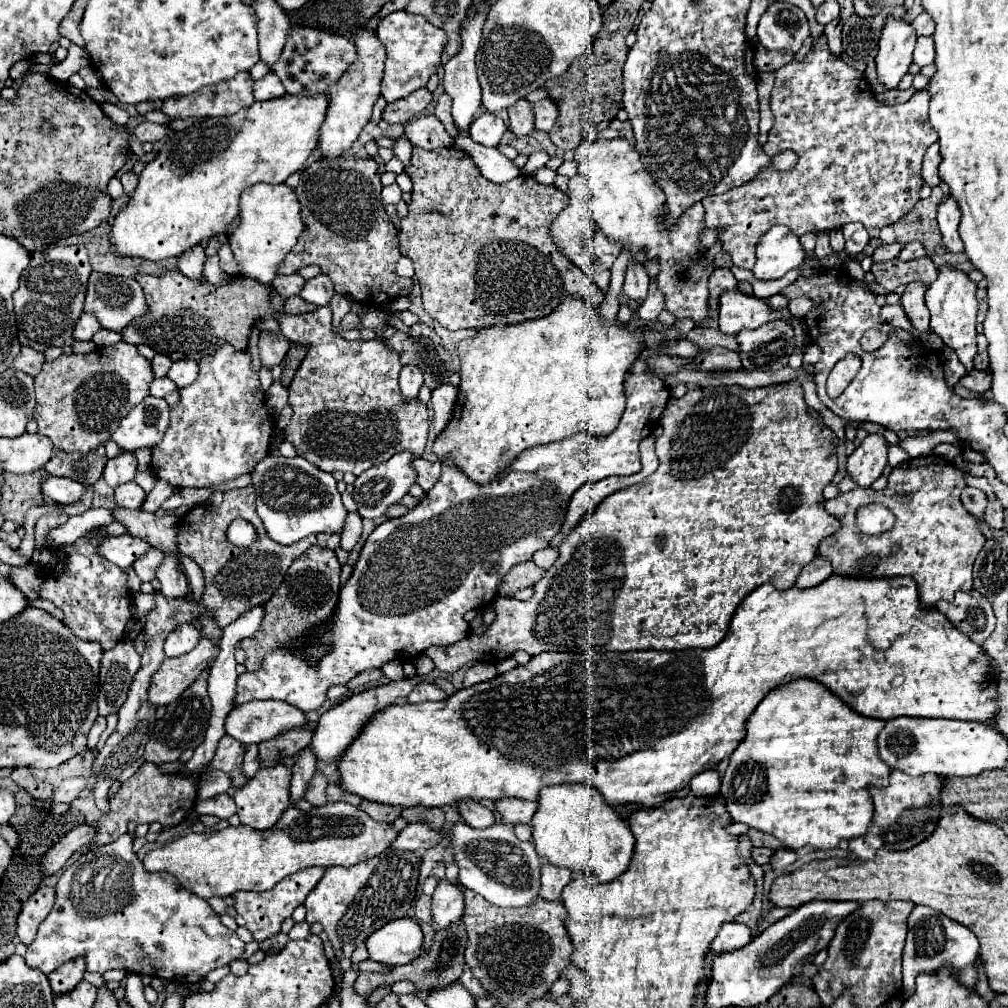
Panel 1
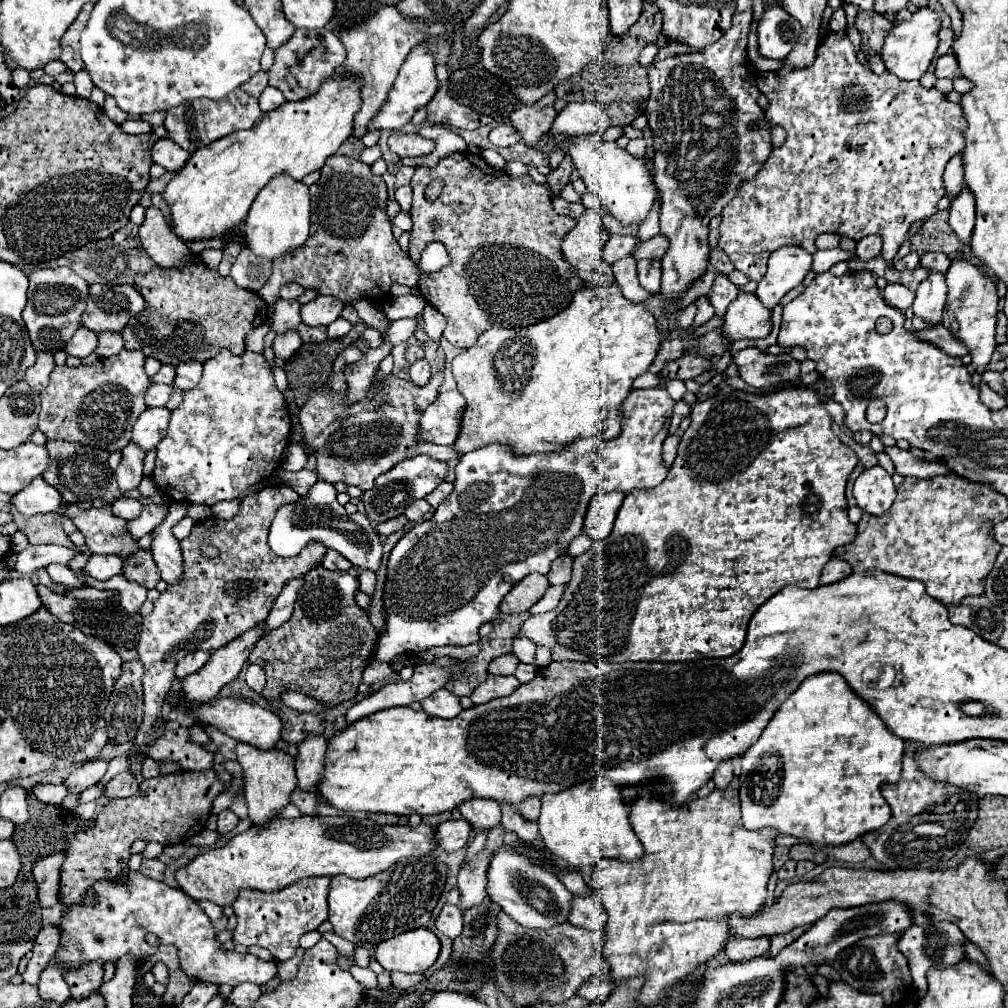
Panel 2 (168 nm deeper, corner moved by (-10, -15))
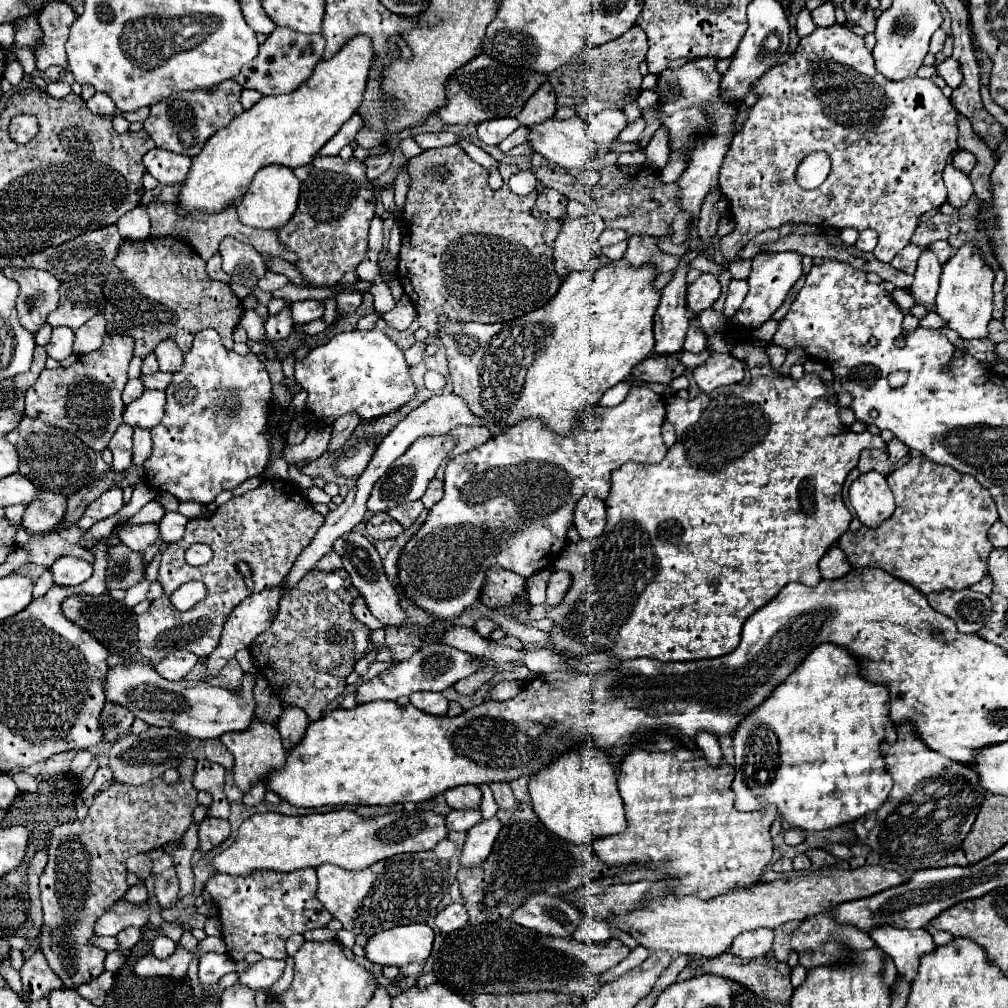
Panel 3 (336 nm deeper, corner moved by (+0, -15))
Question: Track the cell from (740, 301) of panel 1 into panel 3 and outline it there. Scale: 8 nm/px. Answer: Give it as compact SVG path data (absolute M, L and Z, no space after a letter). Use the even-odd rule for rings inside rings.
M734 278L730 280L728 296L726 296L726 302L724 302L724 316L726 318L732 318L736 314L736 310L740 308L740 304L746 298L746 292L748 292L748 282L746 280L734 280Z

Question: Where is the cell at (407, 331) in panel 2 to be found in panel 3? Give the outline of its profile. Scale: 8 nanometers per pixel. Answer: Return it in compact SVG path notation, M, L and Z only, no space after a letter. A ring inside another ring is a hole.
M400 296L396 308L394 308L392 312L384 314L382 318L384 318L392 328L396 328L396 330L406 330L406 328L414 322L416 310L414 310L412 302L408 300L408 296Z

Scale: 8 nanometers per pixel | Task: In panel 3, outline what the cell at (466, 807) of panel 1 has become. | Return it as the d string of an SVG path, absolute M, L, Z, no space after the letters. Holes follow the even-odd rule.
M468 786L464 788L452 788L452 792L444 792L444 798L450 808L454 810L464 810L464 808L478 808L482 800L482 792L478 786Z

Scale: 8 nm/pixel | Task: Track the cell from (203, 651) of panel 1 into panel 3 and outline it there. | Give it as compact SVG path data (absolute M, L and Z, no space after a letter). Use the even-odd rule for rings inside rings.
M278 584L272 590L264 590L260 594L250 596L248 600L244 600L242 604L238 604L232 610L232 616L228 616L228 620L226 620L226 626L224 626L224 632L222 632L218 648L208 656L208 676L216 676L228 664L228 660L234 658L234 654L238 650L250 648L250 644L256 640L256 636L272 626L272 620L276 618L276 608L278 608L280 598L282 596L280 596L280 584Z

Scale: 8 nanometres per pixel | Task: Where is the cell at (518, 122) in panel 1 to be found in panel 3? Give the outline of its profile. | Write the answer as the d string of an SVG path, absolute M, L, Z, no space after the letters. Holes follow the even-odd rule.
M546 80L546 84L540 86L536 94L532 94L532 100L528 100L528 104L524 104L518 120L522 126L540 124L542 120L552 118L556 108L558 108L556 106L556 92L554 92L552 84Z

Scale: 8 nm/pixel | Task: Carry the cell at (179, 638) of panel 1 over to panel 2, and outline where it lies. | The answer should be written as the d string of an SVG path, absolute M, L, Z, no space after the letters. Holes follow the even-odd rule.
M196 650L196 652L190 652L188 656L184 656L178 666L176 666L176 676L178 678L184 678L188 674L194 674L198 672L206 662L208 662L208 652L202 652L202 650Z

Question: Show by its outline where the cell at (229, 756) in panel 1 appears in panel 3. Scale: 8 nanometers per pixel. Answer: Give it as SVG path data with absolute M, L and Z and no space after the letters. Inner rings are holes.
M194 760L180 764L180 782L174 786L164 784L162 778L140 786L114 782L94 798L84 820L60 824L52 832L48 866L40 876L44 906L40 950L66 988L76 988L104 972L106 950L94 946L90 938L96 936L96 920L130 888L126 882L126 860L134 854L178 842L190 826L192 812L198 806L198 792L190 780L194 764Z

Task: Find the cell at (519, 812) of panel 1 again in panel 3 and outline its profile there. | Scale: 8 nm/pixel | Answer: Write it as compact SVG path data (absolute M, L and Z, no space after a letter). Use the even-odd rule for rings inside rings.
M520 776L516 780L510 782L512 792L516 796L518 802L530 802L530 794L528 794L528 776Z

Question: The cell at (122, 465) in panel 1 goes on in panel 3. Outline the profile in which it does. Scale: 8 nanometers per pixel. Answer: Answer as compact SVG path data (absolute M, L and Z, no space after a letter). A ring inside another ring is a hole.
M120 424L120 428L116 428L110 440L108 448L114 454L112 470L116 472L124 472L132 464L132 432L134 428L130 424Z

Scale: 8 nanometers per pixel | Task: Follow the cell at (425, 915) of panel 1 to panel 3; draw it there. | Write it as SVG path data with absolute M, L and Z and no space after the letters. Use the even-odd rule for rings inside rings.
M454 902L450 906L446 906L438 916L436 916L436 926L440 928L440 932L448 934L454 932L458 928L464 928L468 924L468 912L464 908L462 902Z

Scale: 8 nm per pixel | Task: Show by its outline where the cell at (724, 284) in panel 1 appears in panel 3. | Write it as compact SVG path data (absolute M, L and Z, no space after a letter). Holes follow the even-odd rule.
M702 274L696 282L688 284L686 292L686 306L692 312L702 312L710 308L720 296L720 284L714 274Z

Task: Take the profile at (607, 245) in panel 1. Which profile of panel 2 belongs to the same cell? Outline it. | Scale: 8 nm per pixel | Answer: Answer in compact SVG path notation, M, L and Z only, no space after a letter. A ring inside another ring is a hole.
M610 236L610 240L604 246L604 260L608 264L614 264L622 258L628 258L632 256L634 246L636 246L634 236Z

